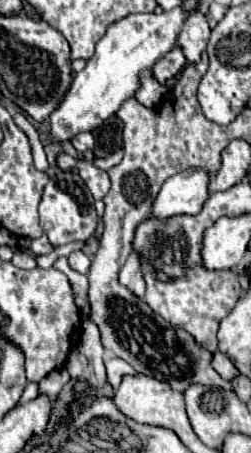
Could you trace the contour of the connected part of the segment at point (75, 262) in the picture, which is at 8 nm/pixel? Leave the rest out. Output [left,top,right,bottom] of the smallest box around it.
[68,251,92,273]

